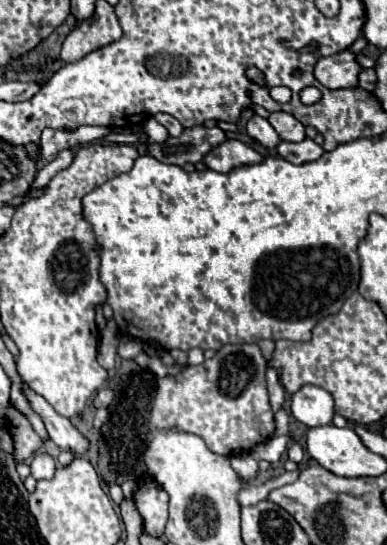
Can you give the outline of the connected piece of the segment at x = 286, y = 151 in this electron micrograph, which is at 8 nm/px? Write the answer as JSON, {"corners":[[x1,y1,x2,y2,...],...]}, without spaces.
{"corners":[[306,137,304,141,300,141,300,143,282,141,282,143,276,147,276,151,278,151,280,157,284,157,286,161,290,161,290,163,294,163,294,165,316,161,316,159,324,153,324,149,322,149,318,143,314,143,312,139,308,139,308,137]]}

